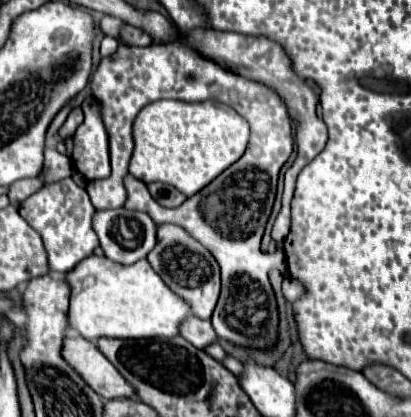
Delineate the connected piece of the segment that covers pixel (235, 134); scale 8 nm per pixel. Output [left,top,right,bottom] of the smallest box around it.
[130,99,248,197]

